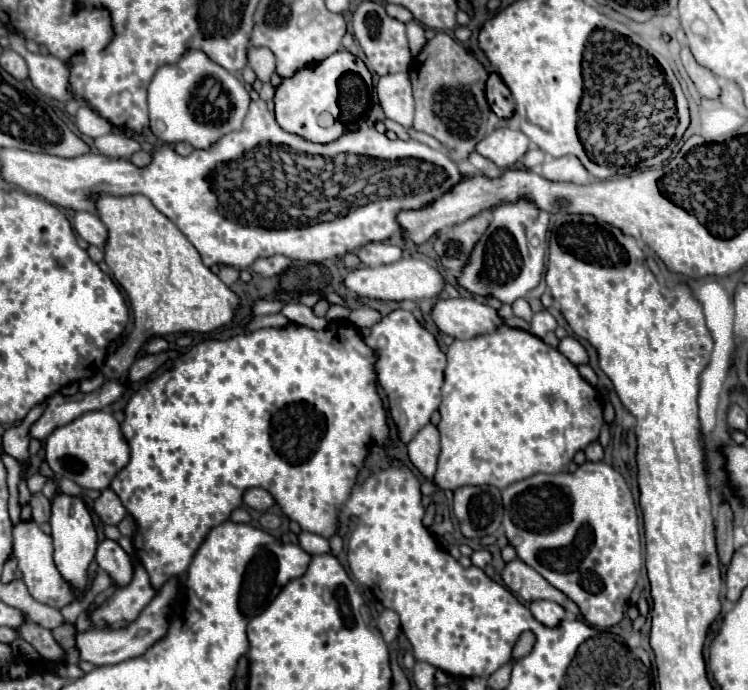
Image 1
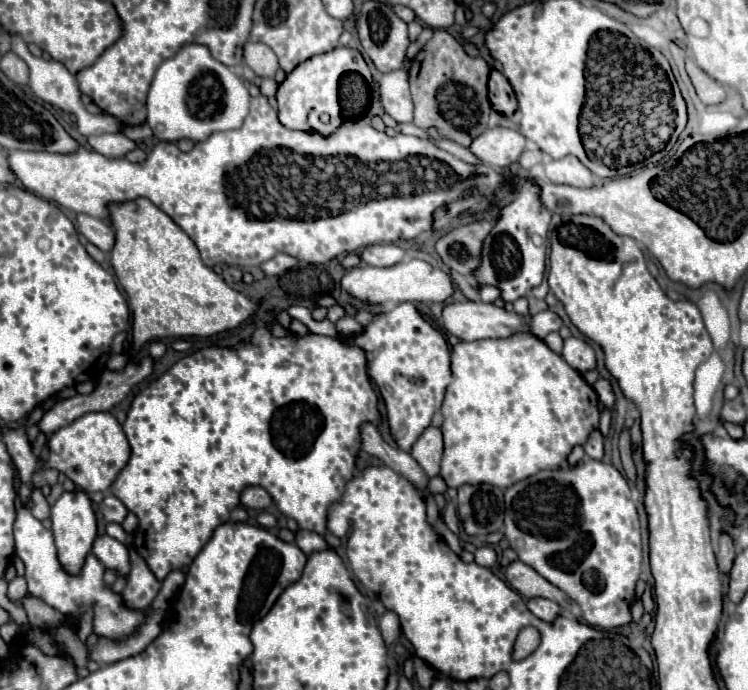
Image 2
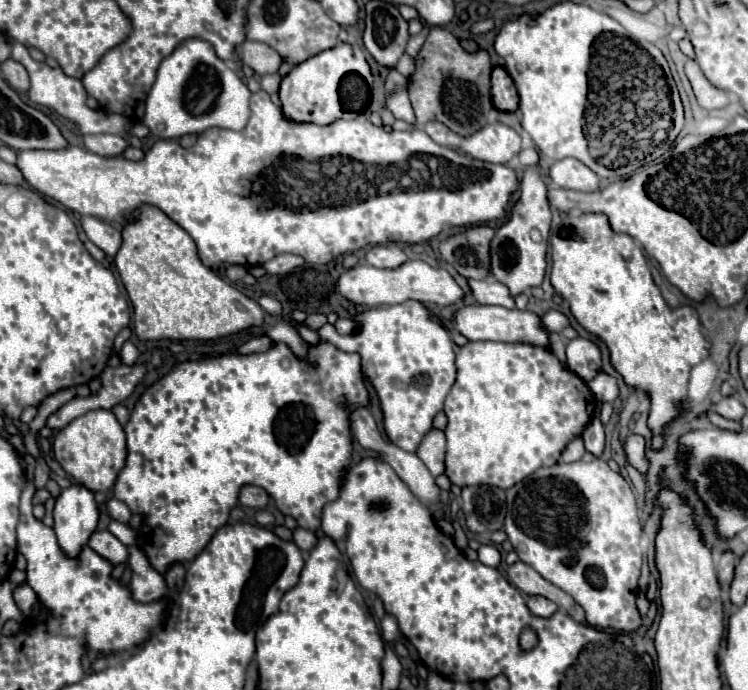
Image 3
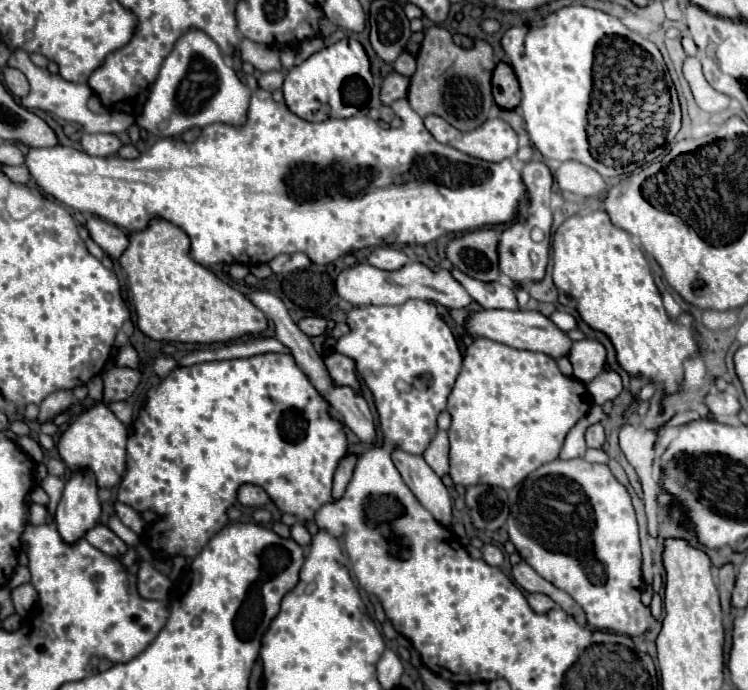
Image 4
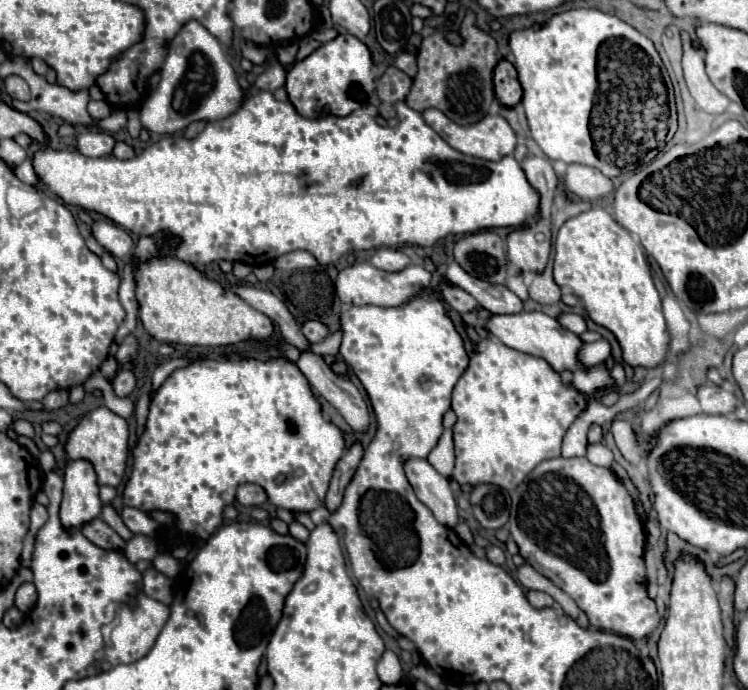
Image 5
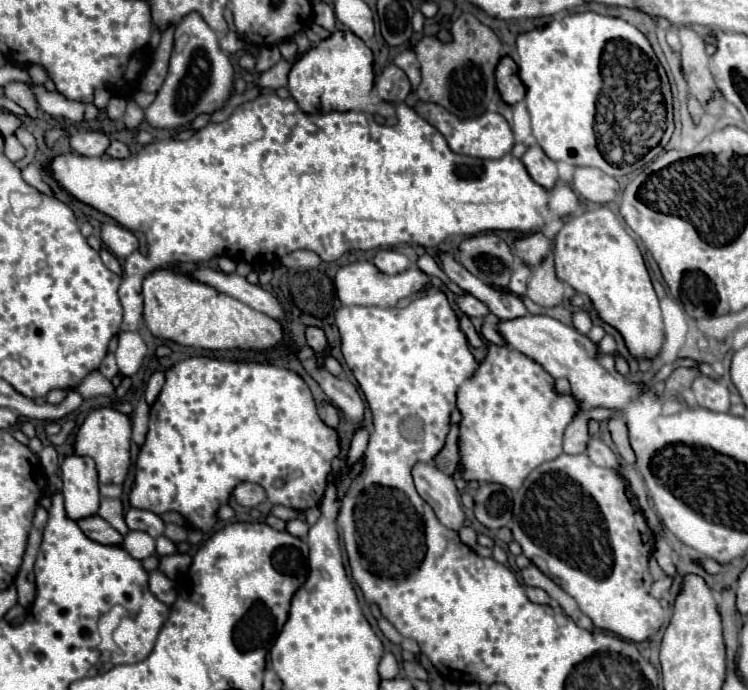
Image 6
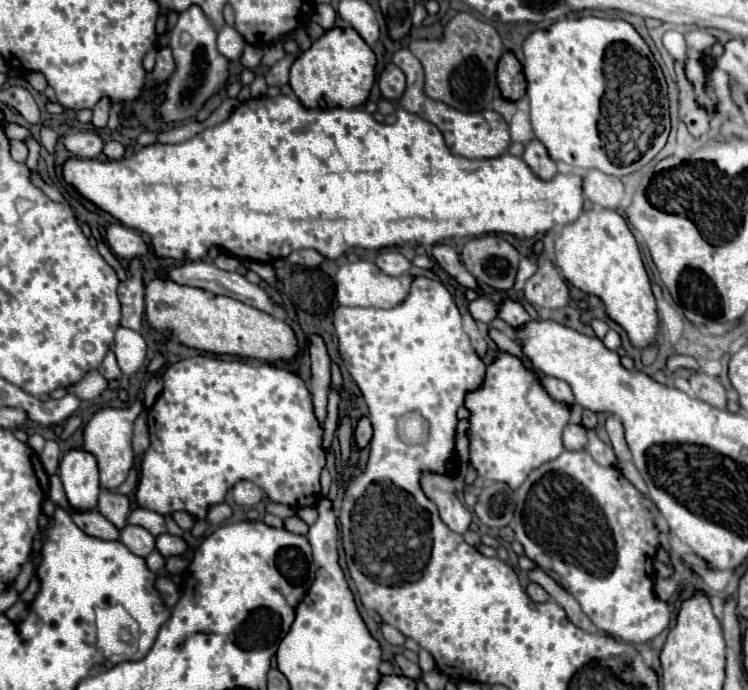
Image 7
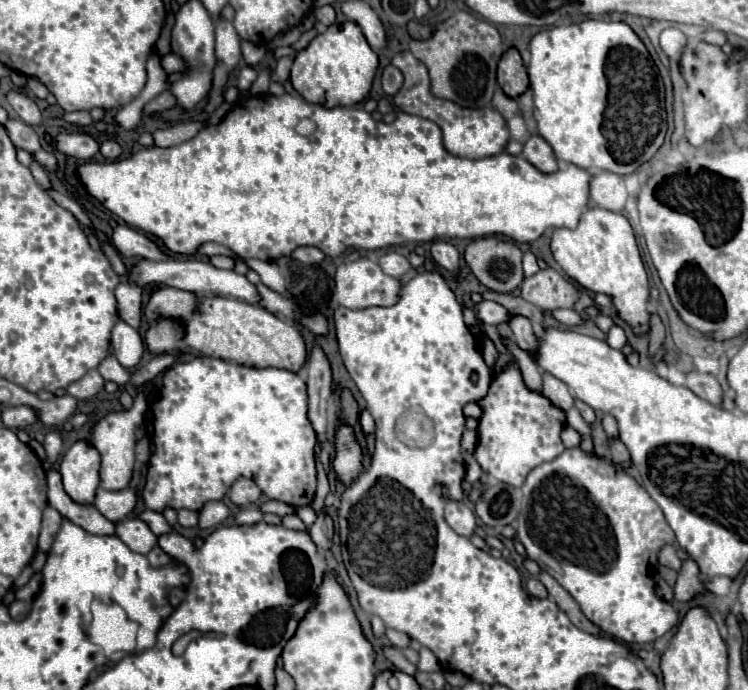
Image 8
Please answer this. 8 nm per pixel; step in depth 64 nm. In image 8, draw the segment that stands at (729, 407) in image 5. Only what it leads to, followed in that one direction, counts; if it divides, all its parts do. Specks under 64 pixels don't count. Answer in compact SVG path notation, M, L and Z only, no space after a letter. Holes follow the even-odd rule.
M690 372L690 374L686 374L686 386L698 398L702 398L702 400L714 404L714 406L722 406L722 388L720 388L720 382L714 376Z

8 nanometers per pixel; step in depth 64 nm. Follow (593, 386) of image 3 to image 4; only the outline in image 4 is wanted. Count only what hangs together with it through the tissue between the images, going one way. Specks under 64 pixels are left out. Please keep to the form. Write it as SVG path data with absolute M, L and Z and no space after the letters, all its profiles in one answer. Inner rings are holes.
M602 372L592 382L588 382L588 392L592 394L596 404L604 404L606 400L614 400L622 392L622 380L616 372Z

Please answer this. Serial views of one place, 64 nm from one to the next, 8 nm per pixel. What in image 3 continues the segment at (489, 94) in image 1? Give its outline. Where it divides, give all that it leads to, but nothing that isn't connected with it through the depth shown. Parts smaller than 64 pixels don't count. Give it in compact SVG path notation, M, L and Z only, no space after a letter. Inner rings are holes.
M504 68L492 70L492 102L502 112L516 112L518 108L518 92Z

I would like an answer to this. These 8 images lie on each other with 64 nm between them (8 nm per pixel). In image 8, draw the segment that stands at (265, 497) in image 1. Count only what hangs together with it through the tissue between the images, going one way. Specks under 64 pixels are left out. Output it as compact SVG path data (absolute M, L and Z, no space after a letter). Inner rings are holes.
M240 478L236 480L236 484L232 484L230 488L230 500L236 504L236 506L248 506L248 504L254 504L258 502L262 496L260 488L248 480L248 478Z

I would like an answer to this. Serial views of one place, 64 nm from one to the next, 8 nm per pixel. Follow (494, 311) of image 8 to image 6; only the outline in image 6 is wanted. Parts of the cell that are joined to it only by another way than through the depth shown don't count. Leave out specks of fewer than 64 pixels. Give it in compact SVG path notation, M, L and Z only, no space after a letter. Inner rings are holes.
M462 294L462 296L456 296L456 304L458 304L458 308L466 314L466 316L486 316L488 314L488 308L480 302L480 300L476 300L474 296L470 296L470 294Z

